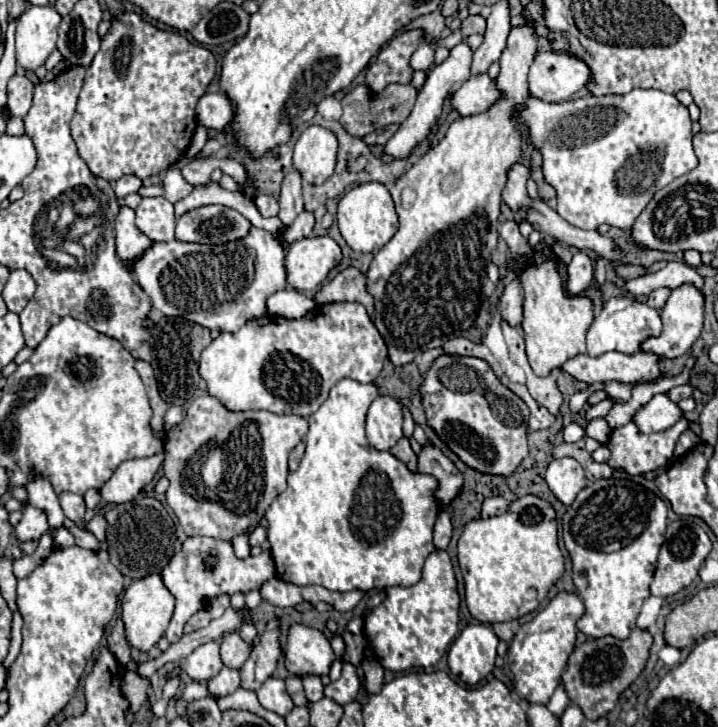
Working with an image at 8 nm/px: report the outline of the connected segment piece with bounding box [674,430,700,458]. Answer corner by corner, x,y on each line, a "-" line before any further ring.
686,430
686,432
680,436
680,440
676,442
676,450
674,450
674,454
680,458
680,456
686,454
688,450
692,450
698,442
700,442
700,438
698,438
692,430

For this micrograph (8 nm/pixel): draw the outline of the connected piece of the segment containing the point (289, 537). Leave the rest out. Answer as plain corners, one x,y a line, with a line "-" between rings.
340,380
332,390
328,400
318,408
318,412
314,412
308,422
310,422
310,430
306,434
306,454
298,466
296,472
288,474
288,488
278,494
278,498
274,498
274,502
270,504
268,512
266,512
266,520
268,520
268,542
270,542
270,552
272,552
272,560
274,560
274,568
276,568
276,578
296,584
296,586
310,586
310,584
318,584
324,586
328,590
336,590
336,592
348,592
348,590
386,590
386,586
414,586
414,582
418,582
422,566
426,556
434,550
432,544
432,528
436,522
436,516
440,512
440,504
434,496
434,490
438,486
438,480
428,476
428,474
418,474
418,472
410,472
398,458
394,458
390,452
380,452
370,448
366,434
364,434
364,418
366,412
372,404
372,400
378,396
378,390
374,384
360,384
356,380

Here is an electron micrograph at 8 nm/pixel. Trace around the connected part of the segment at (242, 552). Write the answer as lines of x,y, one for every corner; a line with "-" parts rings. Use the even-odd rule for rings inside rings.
236,536
234,538
234,542
232,542
232,546
234,546
234,552
236,552
236,556
238,558
248,558
250,556
250,546
248,546
248,536

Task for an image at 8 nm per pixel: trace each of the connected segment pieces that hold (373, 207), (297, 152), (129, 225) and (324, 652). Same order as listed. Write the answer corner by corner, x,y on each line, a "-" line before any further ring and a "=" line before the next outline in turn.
380,182
360,184
348,190
338,204
338,226
346,240
346,244
354,252
378,252
398,230
398,214
394,210
394,202
390,192
=
308,126
294,146
294,168
302,180
322,184
334,174
336,166
336,136
322,126
=
128,206
120,208
116,216
116,254
126,268
132,264
154,244
146,234
142,234
134,224
134,210
=
292,624
288,628
286,646
284,646
284,664
286,670
296,676
324,676
330,672
332,662
336,660
328,638
310,626

